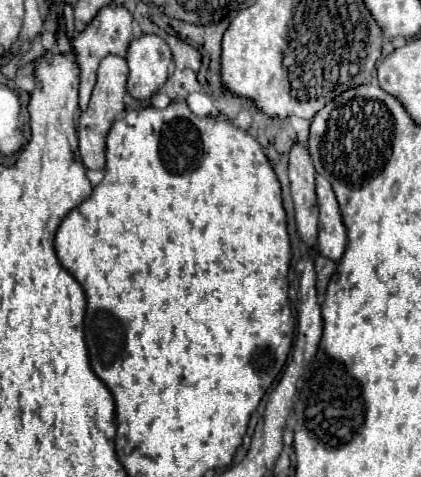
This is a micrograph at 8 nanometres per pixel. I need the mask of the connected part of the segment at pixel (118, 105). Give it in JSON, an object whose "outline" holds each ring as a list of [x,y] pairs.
{"outline":[[[107,56],[101,60],[99,70],[97,70],[97,84],[93,88],[91,100],[87,110],[79,116],[77,124],[77,136],[79,136],[79,150],[81,150],[81,160],[87,168],[91,170],[103,170],[105,168],[105,140],[107,132],[113,126],[113,122],[125,112],[125,84],[127,84],[129,68],[127,60],[121,56]]]}

